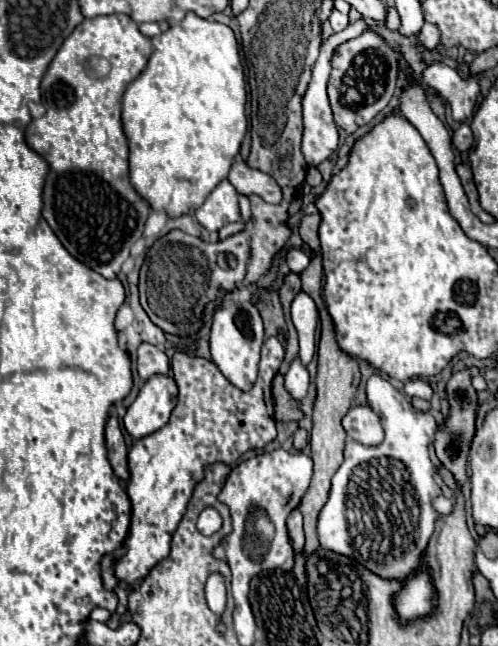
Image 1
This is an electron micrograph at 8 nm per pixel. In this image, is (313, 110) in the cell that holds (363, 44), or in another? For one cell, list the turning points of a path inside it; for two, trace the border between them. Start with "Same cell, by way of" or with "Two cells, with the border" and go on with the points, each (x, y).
Two cells, with the border (339, 128), (334, 121), (327, 94), (332, 55), (334, 55), (334, 51), (344, 41), (354, 39), (354, 37), (361, 35), (367, 29)

